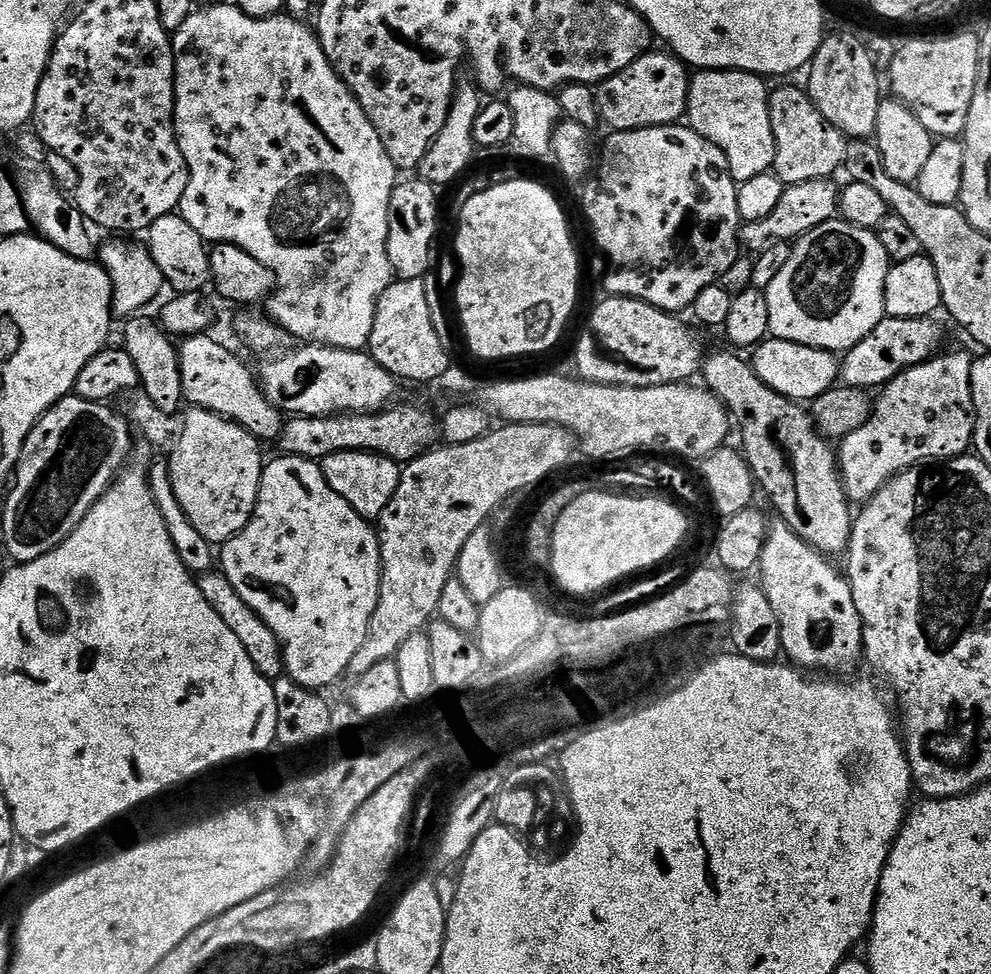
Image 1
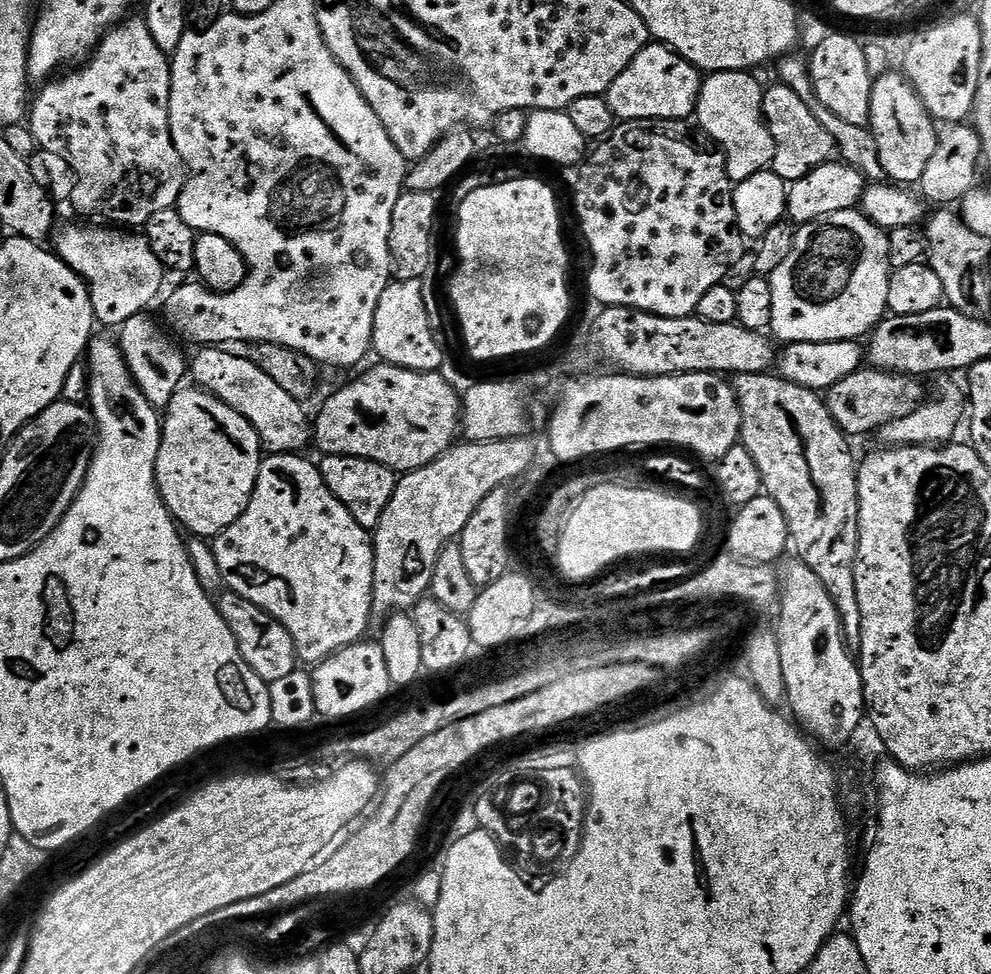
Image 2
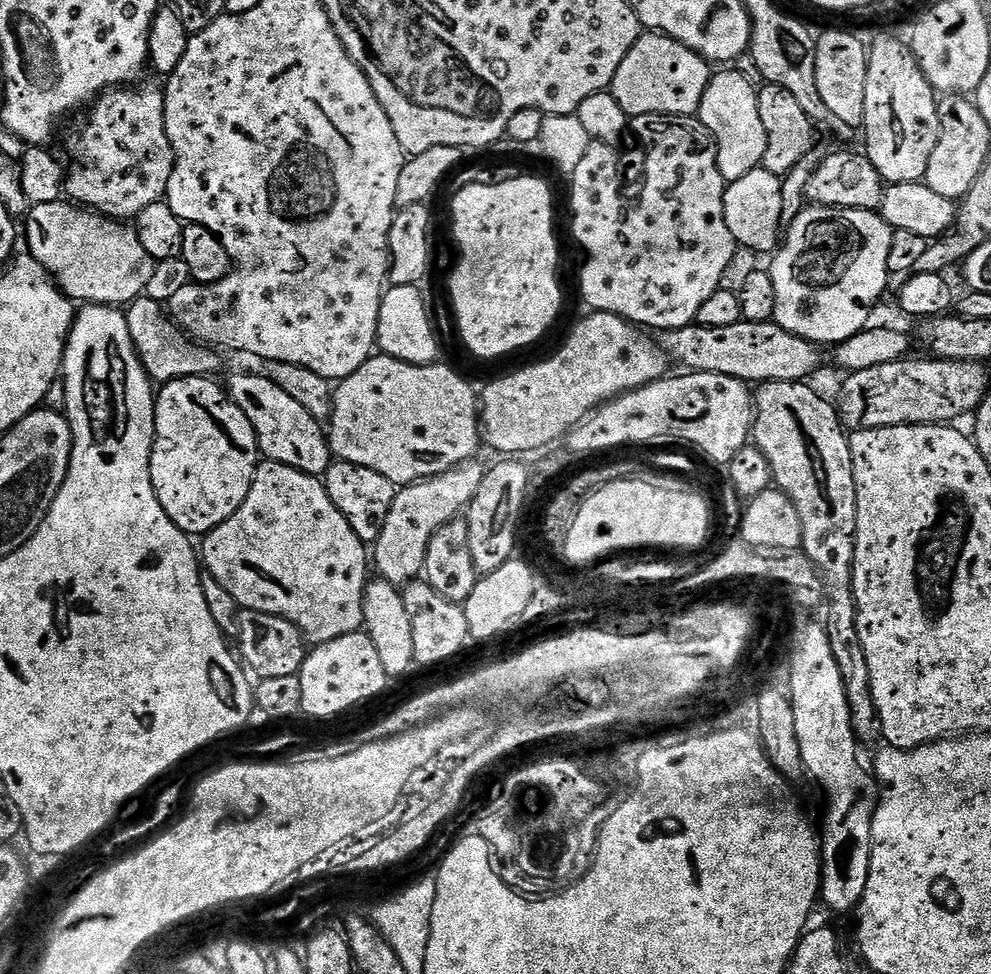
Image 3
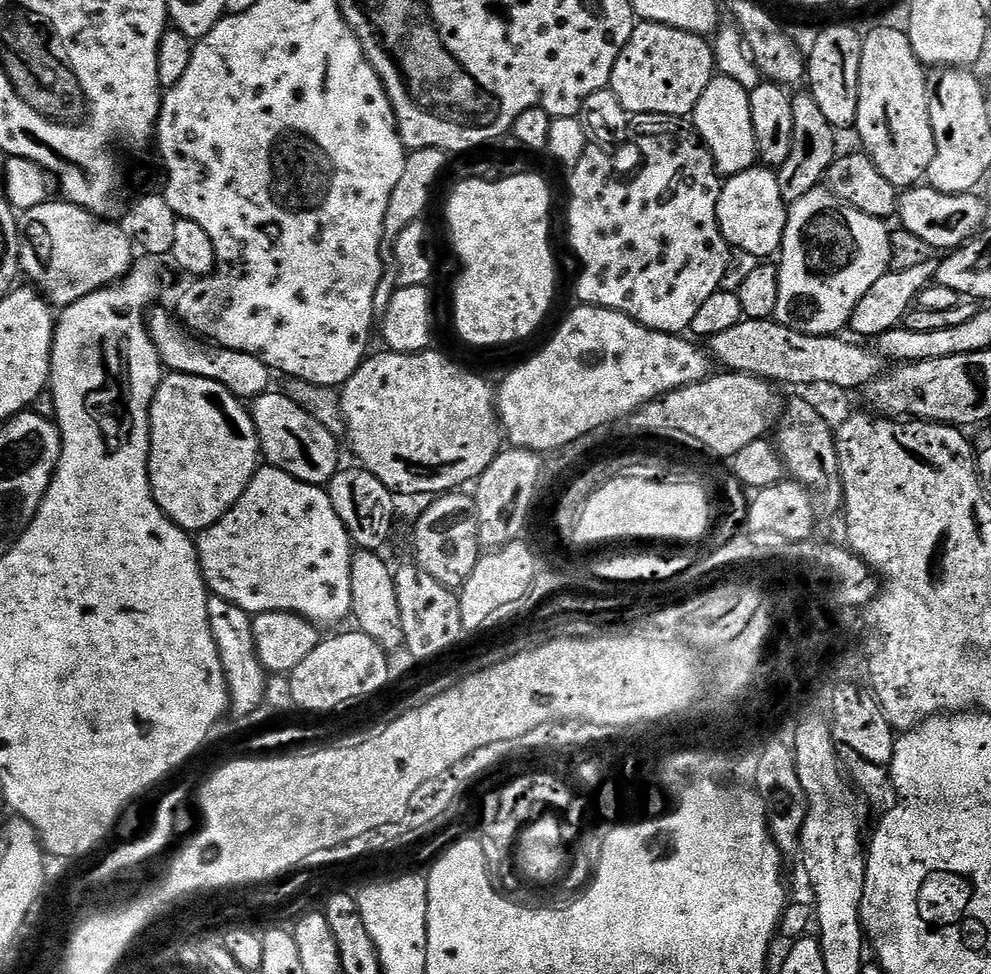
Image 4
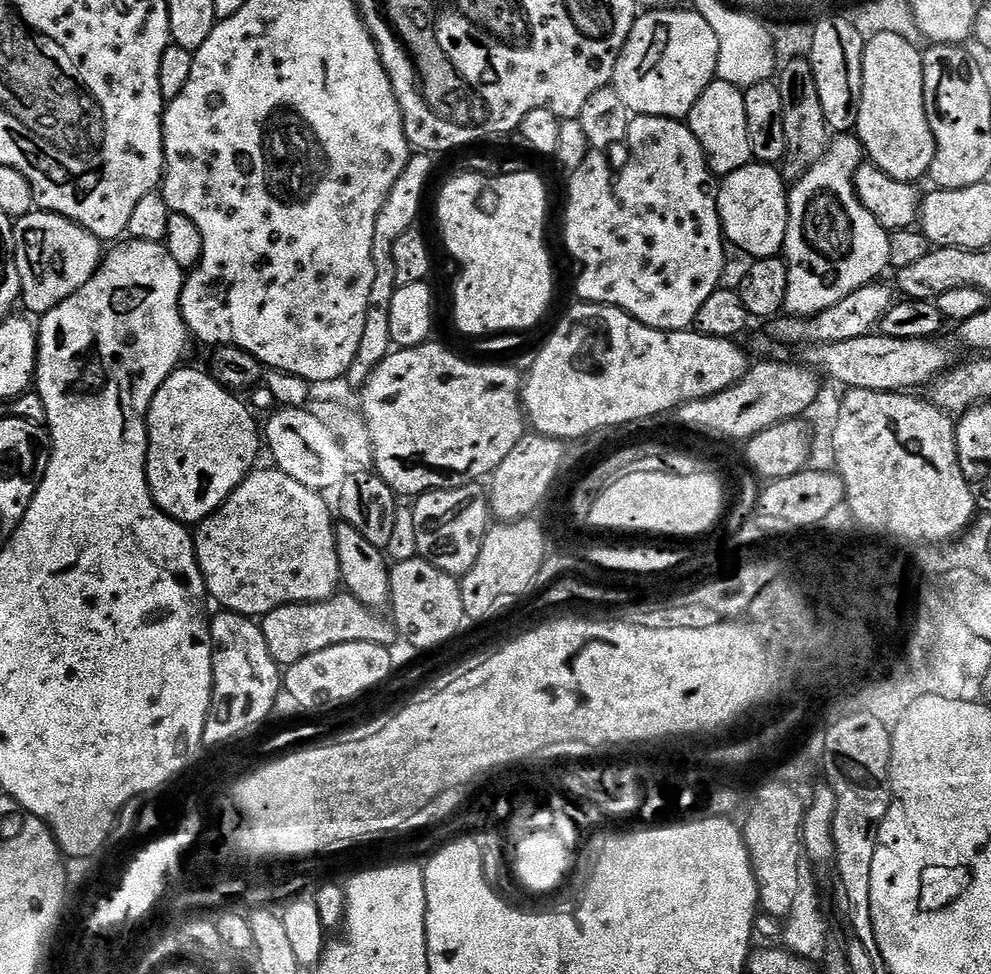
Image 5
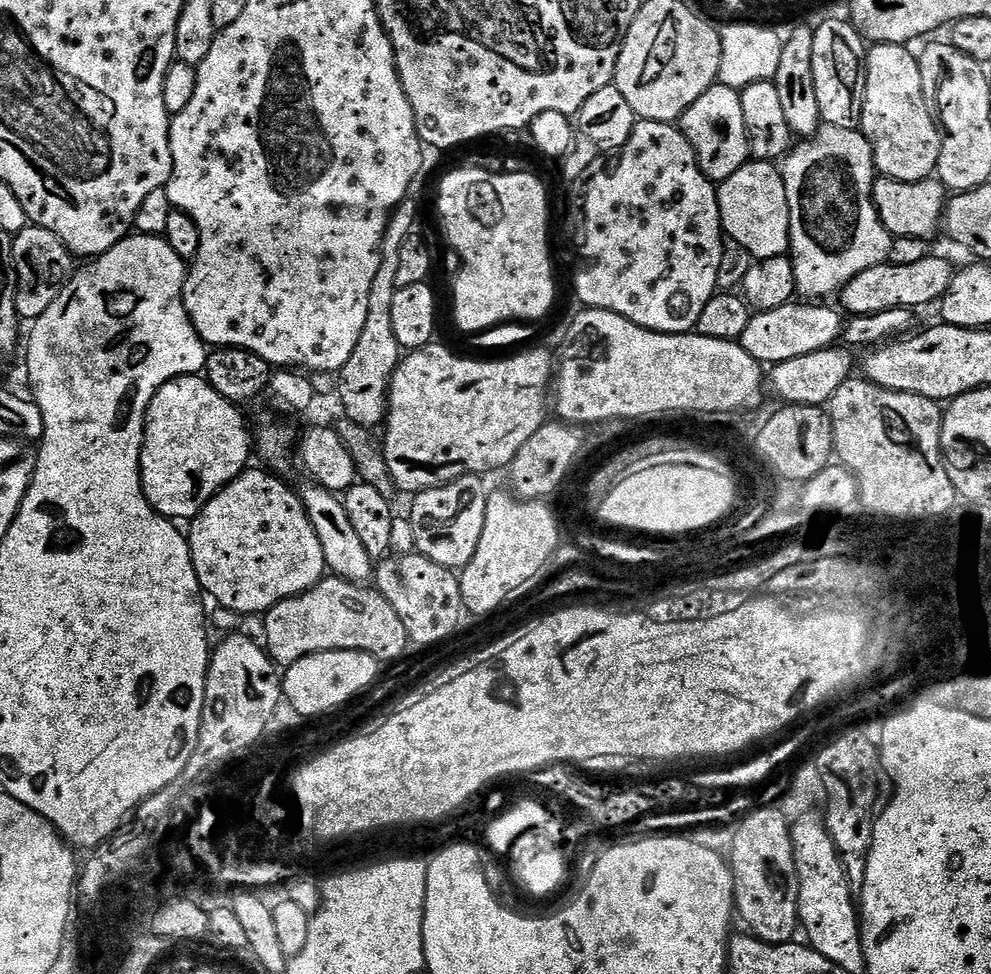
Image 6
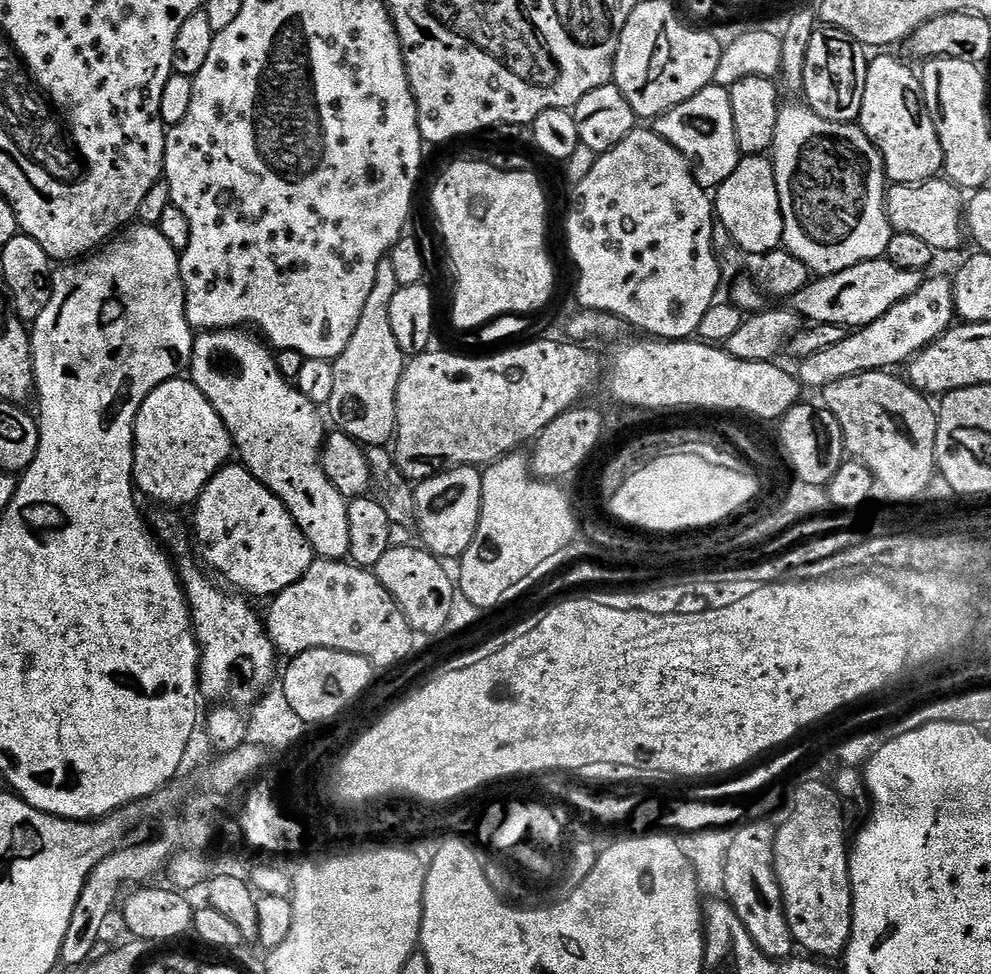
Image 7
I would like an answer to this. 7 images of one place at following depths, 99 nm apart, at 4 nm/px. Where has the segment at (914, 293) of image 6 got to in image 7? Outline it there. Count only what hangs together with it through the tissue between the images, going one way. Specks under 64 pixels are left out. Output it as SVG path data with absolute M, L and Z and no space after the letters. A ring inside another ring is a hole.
M886 258L867 260L833 276L813 279L797 296L792 297L790 304L805 321L812 324L843 324L845 328L855 330L882 318L890 306L914 294L921 279L921 273L902 270Z

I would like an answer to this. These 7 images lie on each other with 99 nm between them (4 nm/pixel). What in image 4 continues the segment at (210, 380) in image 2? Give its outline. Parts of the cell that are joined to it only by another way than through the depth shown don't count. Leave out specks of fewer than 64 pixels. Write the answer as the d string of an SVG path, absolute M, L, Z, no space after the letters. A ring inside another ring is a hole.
M269 390L251 401L250 411L256 433L260 439L260 451L269 465L307 484L327 485L341 471L341 441L318 418L310 418L302 406L298 406L283 391Z

